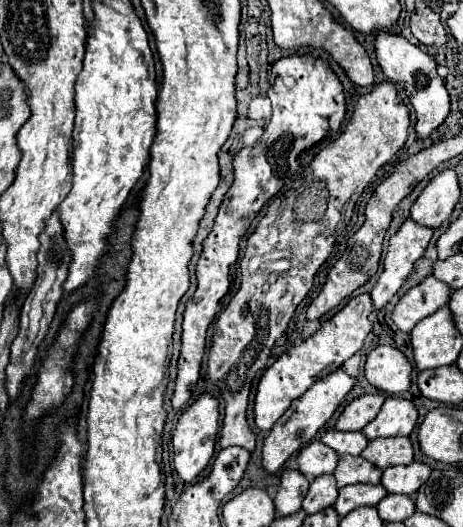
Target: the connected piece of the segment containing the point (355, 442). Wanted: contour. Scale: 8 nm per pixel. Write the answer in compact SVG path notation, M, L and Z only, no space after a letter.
M328 431L322 437L322 443L326 443L328 447L332 447L338 455L350 453L350 455L360 455L366 445L368 445L368 437L362 431L354 431L354 433L346 433L346 431Z

